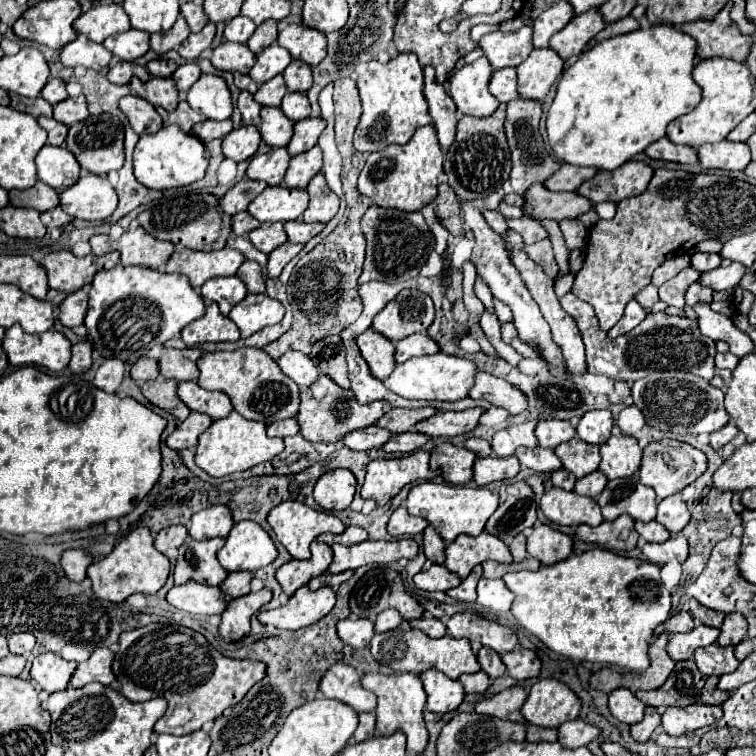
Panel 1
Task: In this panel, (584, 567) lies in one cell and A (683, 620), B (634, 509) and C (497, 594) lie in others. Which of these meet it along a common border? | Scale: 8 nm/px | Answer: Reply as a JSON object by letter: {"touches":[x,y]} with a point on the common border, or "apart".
{"A":{"touches":[658,625]},"B":"apart","C":{"touches":[507,587]}}

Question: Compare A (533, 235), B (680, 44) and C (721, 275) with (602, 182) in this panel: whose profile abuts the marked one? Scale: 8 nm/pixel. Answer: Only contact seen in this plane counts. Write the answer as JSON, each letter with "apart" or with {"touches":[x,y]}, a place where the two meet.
{"A":"apart","B":{"touches":[615,168]},"C":"apart"}

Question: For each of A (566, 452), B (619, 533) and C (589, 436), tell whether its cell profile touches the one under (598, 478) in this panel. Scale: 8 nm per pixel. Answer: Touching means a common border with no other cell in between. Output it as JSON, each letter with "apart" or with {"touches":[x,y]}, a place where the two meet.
{"A":{"touches":[587,474]},"B":"apart","C":"apart"}

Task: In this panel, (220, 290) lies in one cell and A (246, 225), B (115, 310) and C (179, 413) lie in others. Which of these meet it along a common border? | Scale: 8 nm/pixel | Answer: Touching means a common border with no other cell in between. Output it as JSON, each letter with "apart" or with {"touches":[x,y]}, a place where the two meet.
{"A":"apart","B":{"touches":[201,295]},"C":"apart"}

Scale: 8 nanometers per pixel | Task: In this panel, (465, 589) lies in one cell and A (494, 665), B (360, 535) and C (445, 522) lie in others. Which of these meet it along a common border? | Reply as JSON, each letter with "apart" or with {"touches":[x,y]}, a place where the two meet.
{"A":"apart","B":"apart","C":"apart"}

